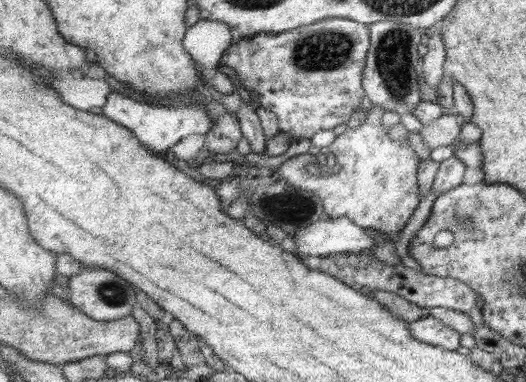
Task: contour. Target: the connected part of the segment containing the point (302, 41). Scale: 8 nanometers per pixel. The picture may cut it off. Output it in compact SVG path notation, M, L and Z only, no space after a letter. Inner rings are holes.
M330 18L319 24L301 25L299 28L278 33L259 33L239 39L221 54L218 64L235 71L236 85L258 96L263 110L272 112L277 119L278 130L291 136L292 140L310 139L319 130L332 130L345 124L349 116L359 108L362 89L362 68L366 66L365 54L370 48L370 31L359 21Z

